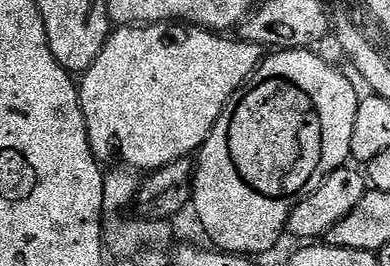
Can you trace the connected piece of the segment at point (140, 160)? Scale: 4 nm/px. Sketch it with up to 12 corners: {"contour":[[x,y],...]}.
{"contour":[[120,26],[79,81],[97,161],[203,148],[261,45]]}

